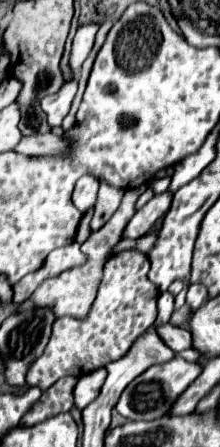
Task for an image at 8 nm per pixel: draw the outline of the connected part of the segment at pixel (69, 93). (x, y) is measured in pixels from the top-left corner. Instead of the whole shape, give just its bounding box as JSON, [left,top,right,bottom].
[40,80,78,128]

